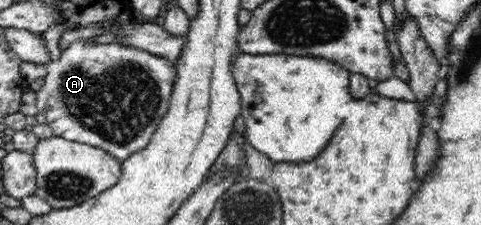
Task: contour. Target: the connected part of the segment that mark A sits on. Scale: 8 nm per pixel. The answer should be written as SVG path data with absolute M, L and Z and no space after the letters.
M77 40L66 48L60 48L60 52L58 59L48 64L43 86L36 93L37 107L47 118L46 124L54 135L99 147L120 161L147 147L160 119L169 109L177 75L175 61L112 41L91 44L89 40Z

